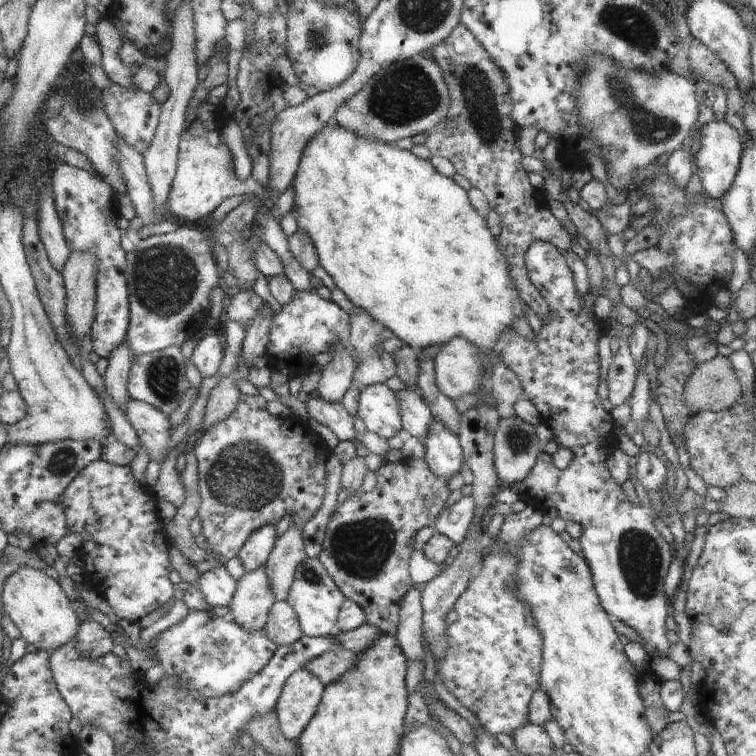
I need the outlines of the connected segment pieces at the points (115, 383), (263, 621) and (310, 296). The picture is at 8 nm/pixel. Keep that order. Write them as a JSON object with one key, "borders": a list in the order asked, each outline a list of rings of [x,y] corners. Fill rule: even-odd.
{"borders":[[[[127,340],[119,348],[115,348],[108,358],[108,366],[103,375],[105,389],[111,394],[113,402],[123,410],[123,413],[127,410],[127,402],[132,398],[128,391],[130,372],[134,361],[131,350],[133,348],[127,344]]],[[[261,566],[253,572],[247,572],[239,581],[233,600],[228,607],[233,620],[245,630],[259,632],[266,630],[269,613],[277,602],[269,586],[267,567]]],[[[296,290],[293,294],[293,300],[289,304],[281,306],[281,310],[273,310],[273,324],[271,324],[271,334],[268,344],[268,356],[264,363],[272,370],[272,372],[281,372],[283,376],[287,376],[289,380],[295,377],[303,377],[304,375],[311,374],[311,364],[289,364],[293,362],[291,358],[313,358],[315,354],[329,352],[333,344],[344,344],[351,338],[351,316],[337,306],[332,300],[324,300],[319,296],[317,290],[309,290],[309,292],[303,292],[303,290]],[[272,360],[283,360],[287,364],[272,364]]]]}

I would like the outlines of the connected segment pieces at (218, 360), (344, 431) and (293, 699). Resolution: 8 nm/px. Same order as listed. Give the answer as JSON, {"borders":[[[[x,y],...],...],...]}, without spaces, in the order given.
{"borders":[[[[213,332],[213,334],[204,333],[190,358],[192,364],[200,371],[201,376],[205,378],[217,376],[223,359],[223,340],[217,332]]],[[[323,397],[309,398],[306,402],[309,418],[327,426],[339,440],[357,442],[353,418],[342,402],[327,402]]],[[[299,669],[287,680],[277,704],[283,734],[295,741],[315,718],[324,698],[326,684],[309,670]]]]}

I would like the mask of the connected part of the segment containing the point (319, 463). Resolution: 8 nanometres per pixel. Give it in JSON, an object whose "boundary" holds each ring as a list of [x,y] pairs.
{"boundary":[[[243,394],[237,410],[223,420],[223,422],[219,422],[215,428],[209,428],[209,430],[203,434],[203,438],[199,439],[194,448],[194,452],[198,462],[200,478],[199,492],[201,492],[202,504],[200,505],[198,516],[202,521],[203,534],[211,552],[218,553],[227,561],[233,560],[238,556],[239,551],[255,530],[259,530],[259,528],[263,528],[263,526],[267,526],[267,524],[277,524],[286,514],[291,516],[291,525],[299,524],[299,526],[305,526],[305,524],[323,508],[323,504],[325,504],[325,496],[327,496],[327,458],[331,456],[332,449],[329,448],[317,432],[311,428],[308,419],[297,416],[294,413],[292,413],[291,417],[287,418],[277,418],[277,416],[273,416],[273,414],[267,410],[267,401],[259,394],[255,396]]]}

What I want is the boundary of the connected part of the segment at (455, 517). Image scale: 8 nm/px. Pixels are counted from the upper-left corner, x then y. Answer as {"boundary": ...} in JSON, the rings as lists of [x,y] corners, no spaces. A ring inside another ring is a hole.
{"boundary":[[[470,494],[463,495],[449,508],[444,509],[436,520],[434,530],[437,530],[453,540],[459,546],[469,534],[475,518],[475,500]]]}

